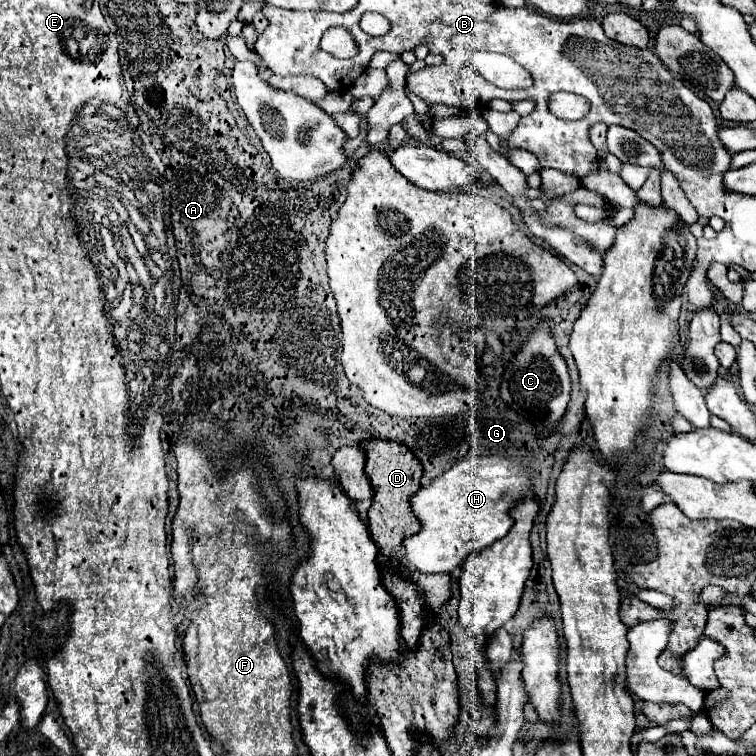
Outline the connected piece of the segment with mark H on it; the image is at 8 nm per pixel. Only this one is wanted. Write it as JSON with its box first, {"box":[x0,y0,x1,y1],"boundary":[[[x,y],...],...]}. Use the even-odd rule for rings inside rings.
{"box":[403,455,533,573],"boundary":[[[501,455],[459,461],[411,499],[413,513],[421,521],[421,531],[403,543],[409,567],[421,573],[451,573],[471,553],[503,539],[515,523],[511,509],[529,495],[533,495],[531,467],[523,461]]]}

